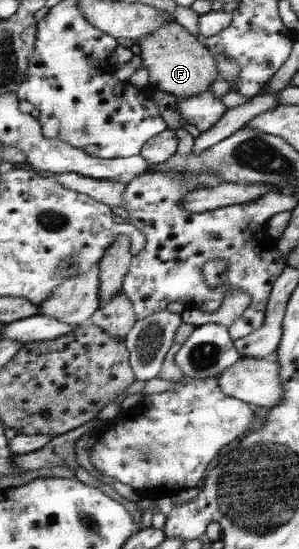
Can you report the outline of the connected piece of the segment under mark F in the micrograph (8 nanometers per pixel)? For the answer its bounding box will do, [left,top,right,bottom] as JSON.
[138,19,220,100]

